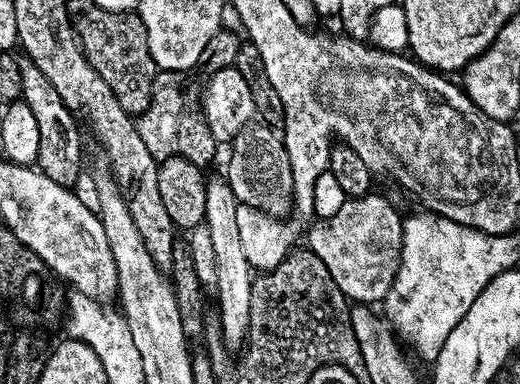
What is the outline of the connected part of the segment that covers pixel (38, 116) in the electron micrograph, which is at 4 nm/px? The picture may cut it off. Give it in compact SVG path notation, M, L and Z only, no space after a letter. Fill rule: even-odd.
M27 55L18 57L21 70L22 103L33 110L33 118L37 122L37 138L39 139L39 159L37 167L53 182L73 186L77 182L79 173L84 171L83 138L79 134L79 124L75 121L76 113L67 108L57 94L56 87L45 78L45 75L34 65Z

